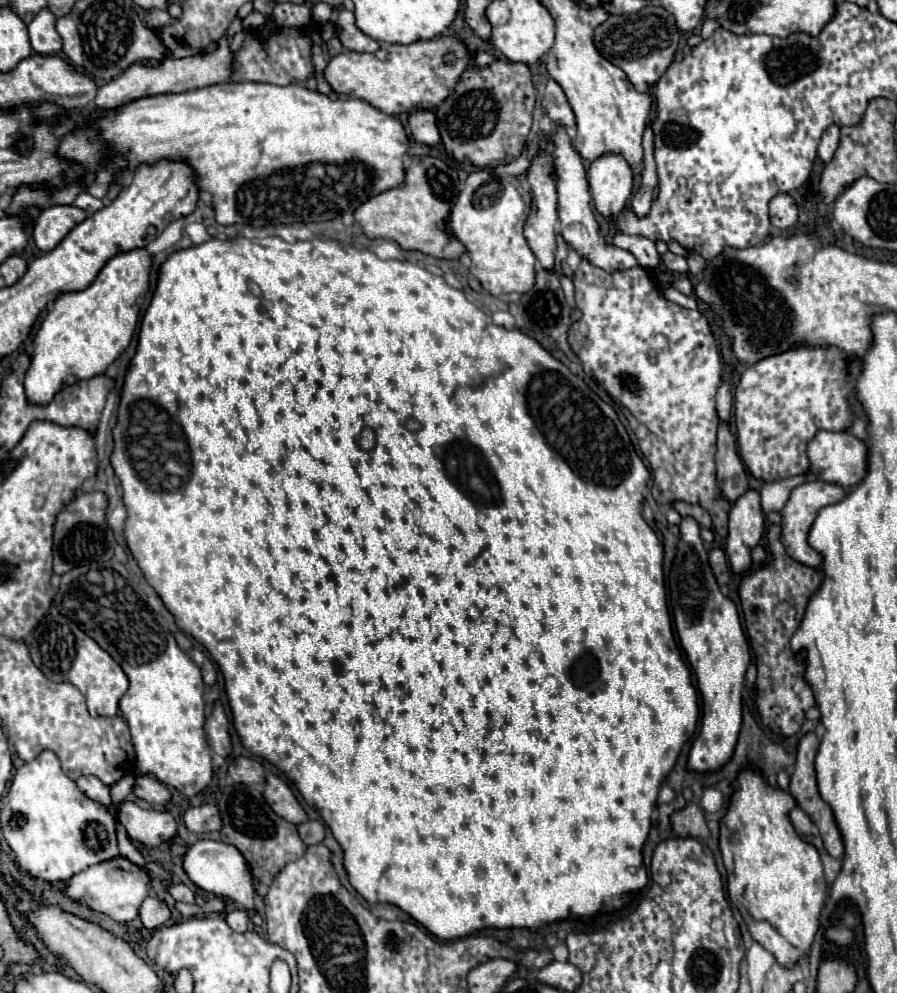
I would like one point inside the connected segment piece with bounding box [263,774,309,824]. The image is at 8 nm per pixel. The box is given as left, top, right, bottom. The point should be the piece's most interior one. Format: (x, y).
(277, 793)

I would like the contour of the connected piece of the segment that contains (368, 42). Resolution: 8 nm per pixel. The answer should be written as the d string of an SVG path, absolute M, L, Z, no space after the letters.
M341 10L337 16L337 38L341 40L341 44L347 50L353 52L377 52L381 48L381 44L373 38L369 38L367 34L363 34L357 26L355 26L355 16L349 10Z

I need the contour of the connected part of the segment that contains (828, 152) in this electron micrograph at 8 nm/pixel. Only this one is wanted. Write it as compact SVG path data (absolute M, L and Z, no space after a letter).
M831 124L831 126L825 130L823 138L821 138L821 144L819 144L819 158L821 158L823 162L829 162L829 160L833 158L835 150L837 150L837 146L839 146L839 126Z

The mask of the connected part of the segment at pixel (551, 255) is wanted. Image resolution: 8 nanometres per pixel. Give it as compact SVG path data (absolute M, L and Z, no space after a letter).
M539 152L537 158L533 158L531 168L527 172L527 182L533 192L533 210L531 216L527 218L525 224L525 238L529 242L529 248L537 256L539 264L543 270L553 272L555 266L555 238L557 238L557 188L555 188L555 178L551 176L553 162L547 152Z

